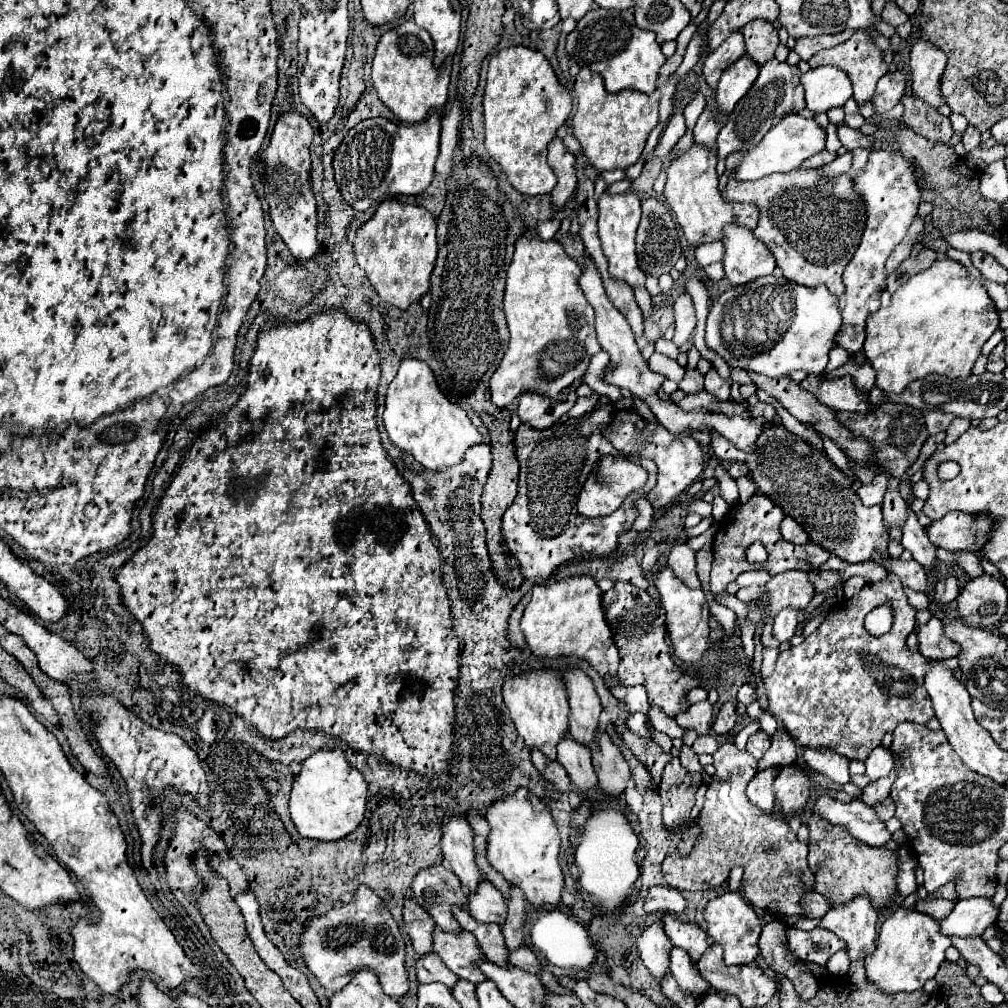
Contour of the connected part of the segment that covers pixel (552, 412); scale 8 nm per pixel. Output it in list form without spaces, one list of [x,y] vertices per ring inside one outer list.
[[[571,392],[567,402],[559,402],[555,398],[547,398],[547,396],[539,396],[539,394],[523,394],[519,398],[519,418],[521,422],[527,422],[539,430],[543,428],[551,428],[563,414],[567,414],[571,410],[571,406],[575,404],[577,394]]]

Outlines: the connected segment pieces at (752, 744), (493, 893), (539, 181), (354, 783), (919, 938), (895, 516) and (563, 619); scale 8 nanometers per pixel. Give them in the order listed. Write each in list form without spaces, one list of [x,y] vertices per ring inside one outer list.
[[[759,728],[755,734],[749,736],[749,742],[747,742],[747,752],[753,754],[757,760],[767,752],[767,748],[771,746],[771,738]]]
[[[479,882],[479,888],[475,894],[469,894],[469,914],[481,922],[481,924],[499,924],[507,920],[507,904],[505,898],[491,886],[491,882]]]
[[[511,46],[493,54],[489,60],[483,108],[485,108],[483,112],[485,114],[485,148],[489,150],[493,160],[501,166],[501,170],[507,174],[513,188],[529,196],[549,194],[555,188],[557,178],[555,178],[555,172],[547,164],[547,146],[573,110],[573,98],[559,84],[549,60],[539,50],[529,50],[525,46]]]
[[[341,748],[319,750],[301,762],[301,772],[295,776],[291,790],[289,812],[303,838],[341,840],[363,822],[367,792],[369,788],[363,774],[351,768]]]
[[[899,908],[885,918],[875,950],[865,958],[867,978],[883,992],[915,992],[937,974],[949,946],[951,938],[941,934],[939,922],[935,918],[909,908]]]
[[[887,474],[889,478],[889,486],[887,486],[887,494],[883,500],[883,516],[885,516],[885,524],[893,526],[899,524],[903,526],[905,518],[907,518],[907,502],[903,500],[903,496],[899,494],[899,478],[891,478],[891,474]]]
[[[577,574],[553,586],[535,586],[531,602],[527,604],[521,618],[521,630],[525,634],[527,646],[539,658],[573,654],[585,658],[601,676],[617,676],[619,652],[605,618],[601,590],[591,576]]]

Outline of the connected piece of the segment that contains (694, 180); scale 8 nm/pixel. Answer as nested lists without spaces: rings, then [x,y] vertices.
[[[693,144],[691,150],[679,154],[673,162],[667,166],[667,184],[665,184],[665,200],[675,212],[675,218],[679,226],[683,228],[683,234],[691,246],[699,246],[703,242],[715,242],[723,240],[723,226],[735,224],[753,230],[759,220],[757,206],[751,204],[731,204],[725,202],[717,188],[717,172],[715,172],[717,156],[705,148]]]

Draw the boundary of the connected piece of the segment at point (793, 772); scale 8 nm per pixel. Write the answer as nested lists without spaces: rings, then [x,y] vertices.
[[[797,764],[787,766],[787,770],[779,770],[773,790],[783,814],[791,816],[793,812],[799,812],[809,800],[809,776]]]

